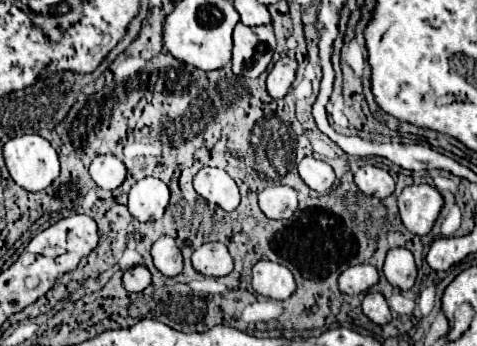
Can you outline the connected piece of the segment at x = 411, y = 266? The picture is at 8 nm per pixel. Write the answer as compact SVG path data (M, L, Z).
M390 249L384 261L384 275L392 287L398 287L402 291L410 289L416 281L416 263L408 249Z

